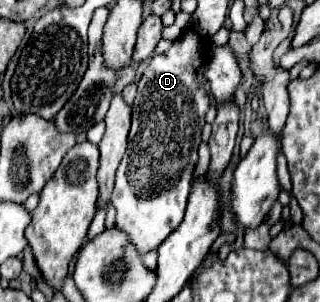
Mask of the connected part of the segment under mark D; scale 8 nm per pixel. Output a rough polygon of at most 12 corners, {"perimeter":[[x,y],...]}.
{"perimeter":[[189,28],[139,80],[111,204],[141,254],[183,222],[205,40]]}

